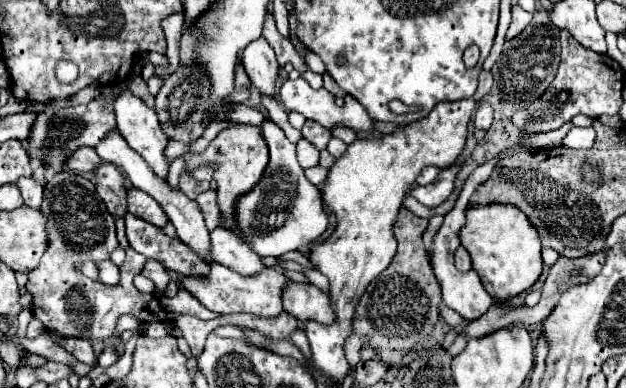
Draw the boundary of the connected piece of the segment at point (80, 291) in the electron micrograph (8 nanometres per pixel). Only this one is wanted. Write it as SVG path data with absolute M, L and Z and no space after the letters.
M62 171L62 173L56 173L44 187L44 201L42 201L42 211L44 211L44 217L48 219L48 249L40 261L40 265L28 273L28 283L26 283L26 289L28 293L32 293L34 301L32 301L32 311L34 311L34 317L38 317L46 329L54 329L62 335L74 335L74 337L94 337L94 339L104 339L104 337L110 337L112 335L112 323L118 321L118 317L122 313L130 313L134 315L136 319L140 321L172 321L172 323L178 323L182 333L184 333L184 339L188 341L190 349L192 349L192 355L200 355L202 349L204 349L204 341L208 337L208 333L212 329L216 329L218 325L240 325L240 327L248 327L248 329L256 329L272 339L288 339L288 335L298 327L296 319L292 315L288 315L284 311L284 315L276 315L276 319L256 319L256 315L220 315L218 319L212 319L212 321L202 321L202 319L196 319L196 317L190 317L190 315L172 315L168 311L164 311L158 303L158 299L154 295L148 295L148 293L140 293L132 279L136 273L142 271L142 265L148 261L144 259L144 255L138 255L138 259L135 259L135 251L132 247L126 249L126 258L120 271L120 283L114 285L114 287L106 287L102 285L100 281L92 281L88 277L84 277L78 269L76 269L76 263L78 261L84 261L84 259L108 259L110 257L110 251L114 251L118 247L118 239L116 239L116 229L114 229L114 217L108 213L104 201L98 197L96 193L96 185L86 179L86 177L80 177L72 171Z

